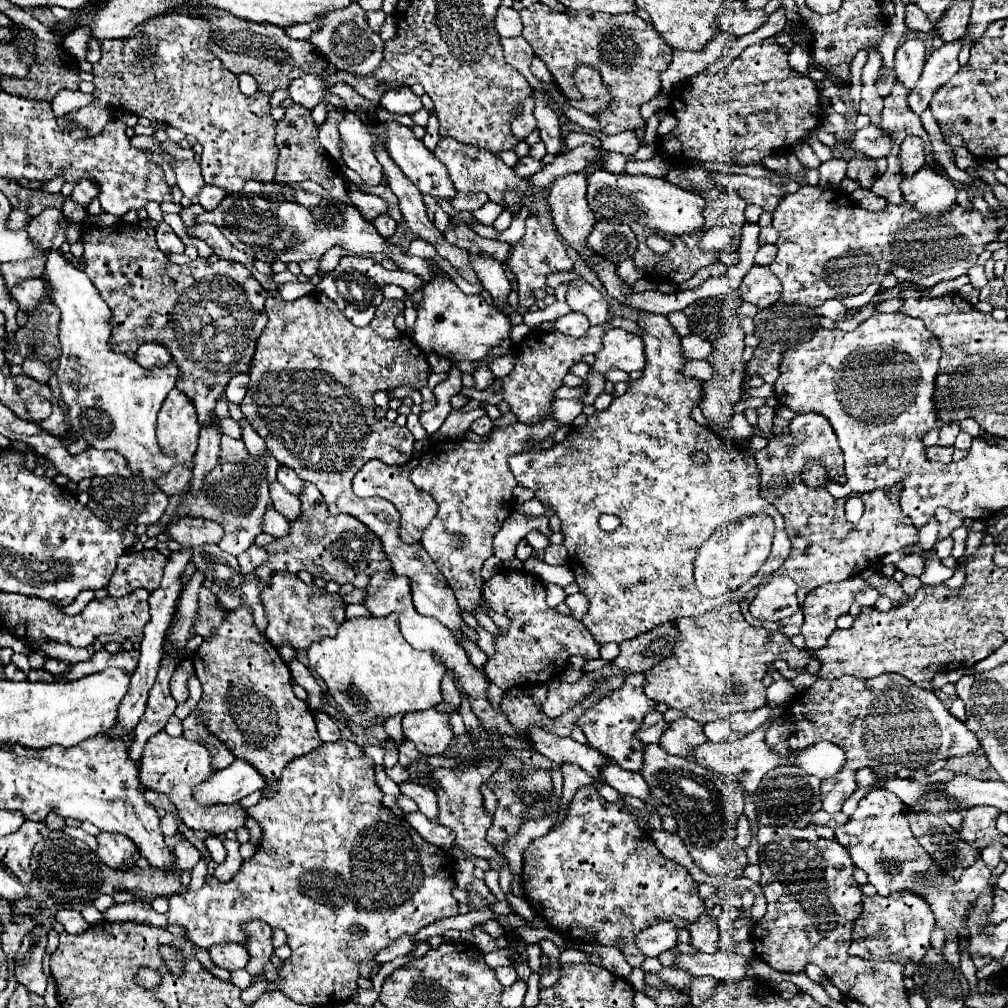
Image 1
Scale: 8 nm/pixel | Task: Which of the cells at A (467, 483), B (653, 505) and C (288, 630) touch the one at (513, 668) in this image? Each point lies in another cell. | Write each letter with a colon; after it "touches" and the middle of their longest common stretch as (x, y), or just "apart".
A: touches (482, 595)
B: touches (590, 633)
C: apart

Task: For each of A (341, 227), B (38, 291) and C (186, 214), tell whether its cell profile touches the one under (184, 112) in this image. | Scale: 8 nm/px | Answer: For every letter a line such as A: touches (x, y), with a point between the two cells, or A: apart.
A: touches (247, 182)
B: apart
C: apart

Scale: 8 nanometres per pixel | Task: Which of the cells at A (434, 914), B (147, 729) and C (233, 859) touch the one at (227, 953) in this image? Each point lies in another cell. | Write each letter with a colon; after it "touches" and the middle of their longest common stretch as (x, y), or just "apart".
A: touches (227, 943)
B: apart
C: apart

